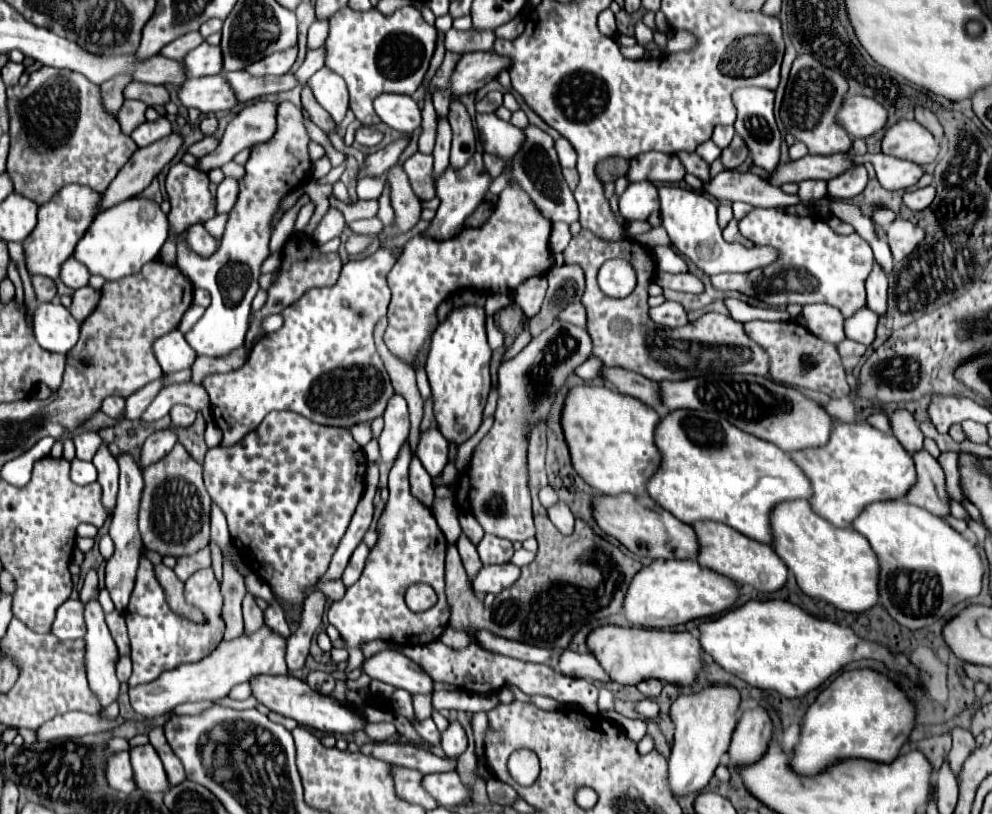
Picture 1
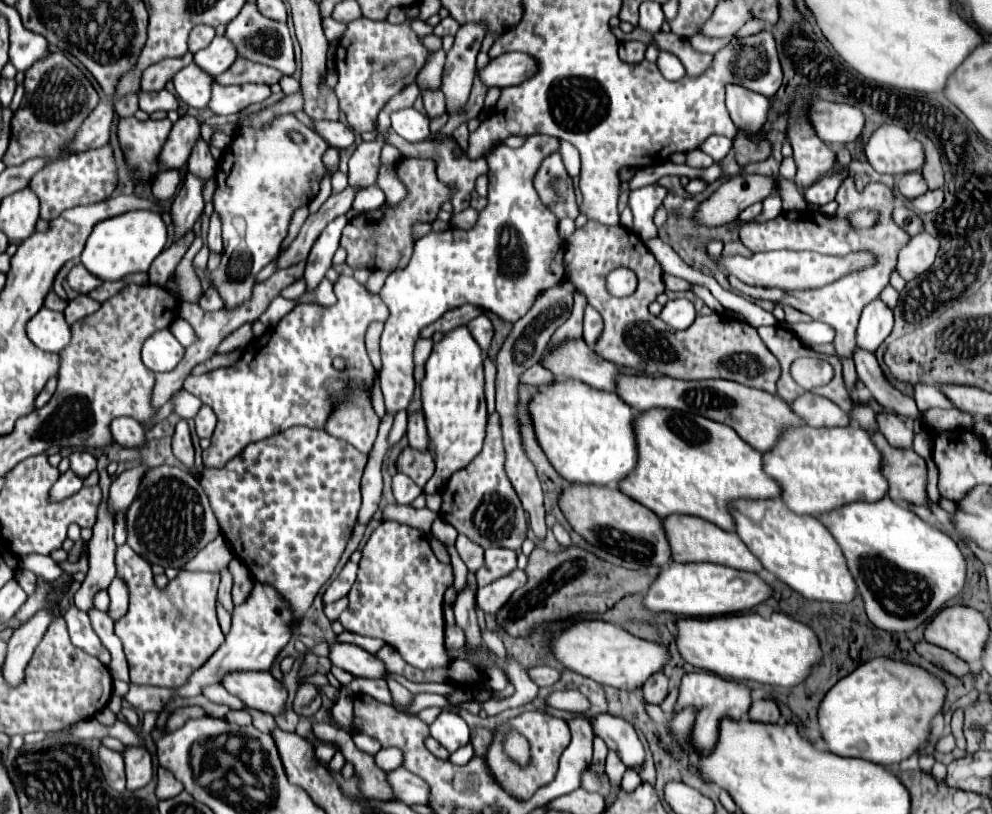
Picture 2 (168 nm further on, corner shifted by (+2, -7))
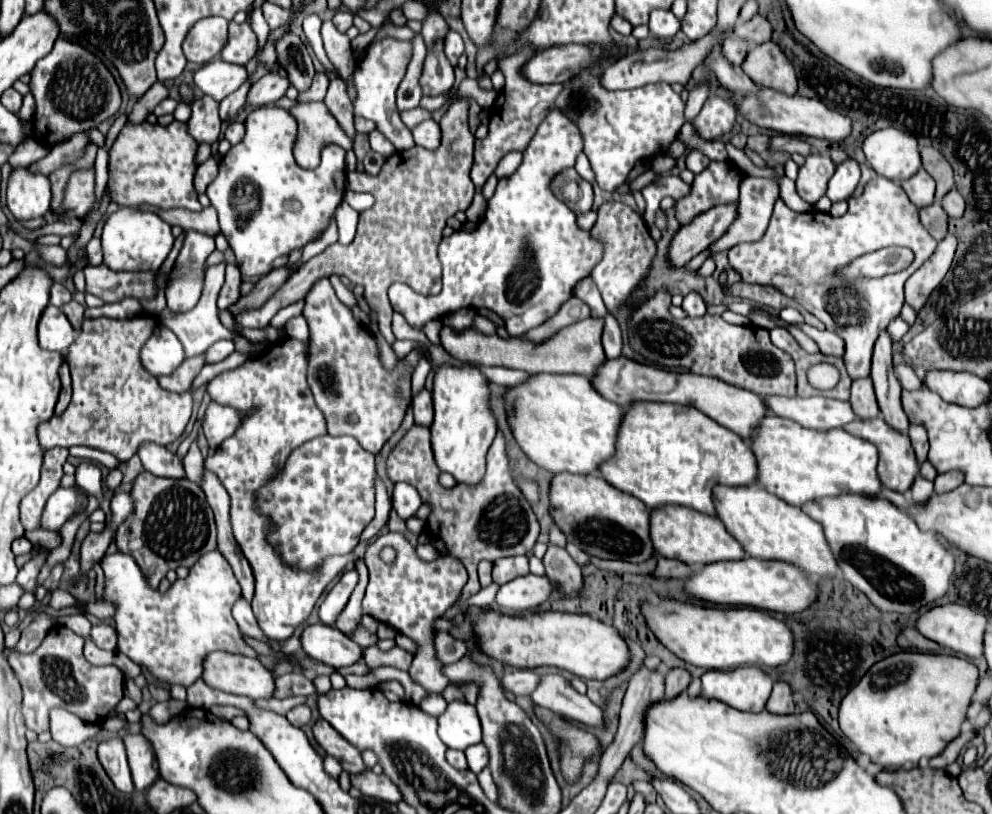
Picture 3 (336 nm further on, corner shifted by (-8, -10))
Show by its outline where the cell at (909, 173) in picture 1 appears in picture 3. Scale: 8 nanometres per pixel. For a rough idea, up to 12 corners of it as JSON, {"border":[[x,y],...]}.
{"border":[[924,168],[902,182],[918,208],[934,202],[934,180]]}

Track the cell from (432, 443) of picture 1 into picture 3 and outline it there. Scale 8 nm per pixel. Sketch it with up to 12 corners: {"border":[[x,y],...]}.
{"border":[[422,388],[414,396],[416,424],[432,424],[432,394]]}

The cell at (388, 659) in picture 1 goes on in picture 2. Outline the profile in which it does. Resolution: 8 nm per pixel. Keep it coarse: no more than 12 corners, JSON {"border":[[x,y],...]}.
{"border":[[332,643],[330,661],[364,679],[388,679],[384,661],[368,651]]}

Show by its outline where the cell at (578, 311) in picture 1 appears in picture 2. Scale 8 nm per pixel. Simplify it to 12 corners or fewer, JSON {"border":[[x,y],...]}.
{"border":[[594,307],[584,309],[584,341],[594,347],[602,317]]}

